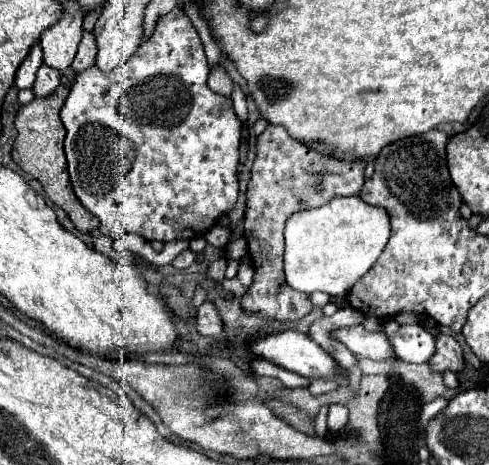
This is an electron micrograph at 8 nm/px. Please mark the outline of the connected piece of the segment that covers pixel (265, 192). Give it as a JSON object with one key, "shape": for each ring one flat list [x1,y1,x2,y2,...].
{"shape":[[268,124,268,128,258,136,256,140,256,160,250,170,250,180,246,188,246,210,244,210,244,232,242,238,248,242,248,256,254,266,254,280,252,286,246,290,242,296,240,304,248,316,264,316,264,318,274,318,278,322,298,322,312,310,312,302,308,294,302,294,298,290,292,290,286,280,284,280,284,270,282,270,282,252,284,252,284,222,298,210,310,210,318,208,326,202,330,202,336,196,356,196,362,190,364,184,364,168,366,168,366,158,362,160,340,160,334,158,334,154,324,154,318,148,298,142,286,134,282,126]]}

